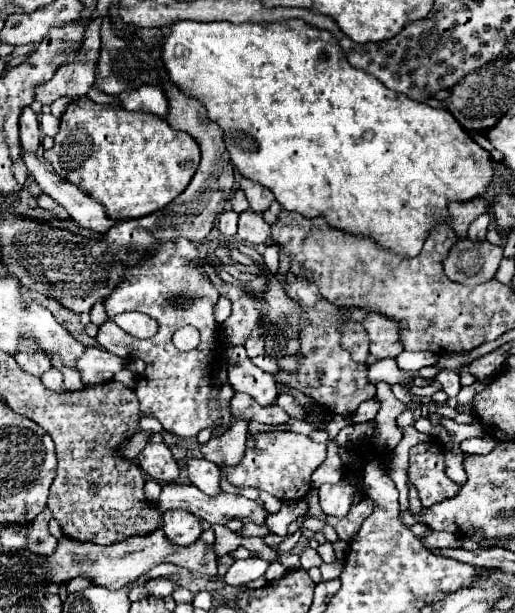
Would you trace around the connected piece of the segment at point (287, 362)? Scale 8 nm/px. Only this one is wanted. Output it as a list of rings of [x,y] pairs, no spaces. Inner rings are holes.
[[[294,353],[294,355],[286,355],[286,357],[280,357],[278,359],[278,367],[282,369],[282,371],[294,371],[294,373],[298,373],[298,369],[300,369],[300,361],[298,361],[298,357],[296,357],[298,353]]]

